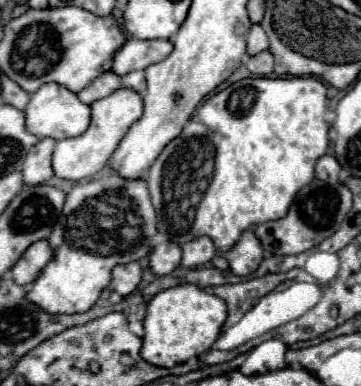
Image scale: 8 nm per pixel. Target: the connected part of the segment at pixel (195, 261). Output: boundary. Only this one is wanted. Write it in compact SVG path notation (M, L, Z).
M205 235L181 245L181 249L183 249L181 265L185 265L185 267L195 267L195 265L207 263L207 261L211 261L217 255L217 247Z

